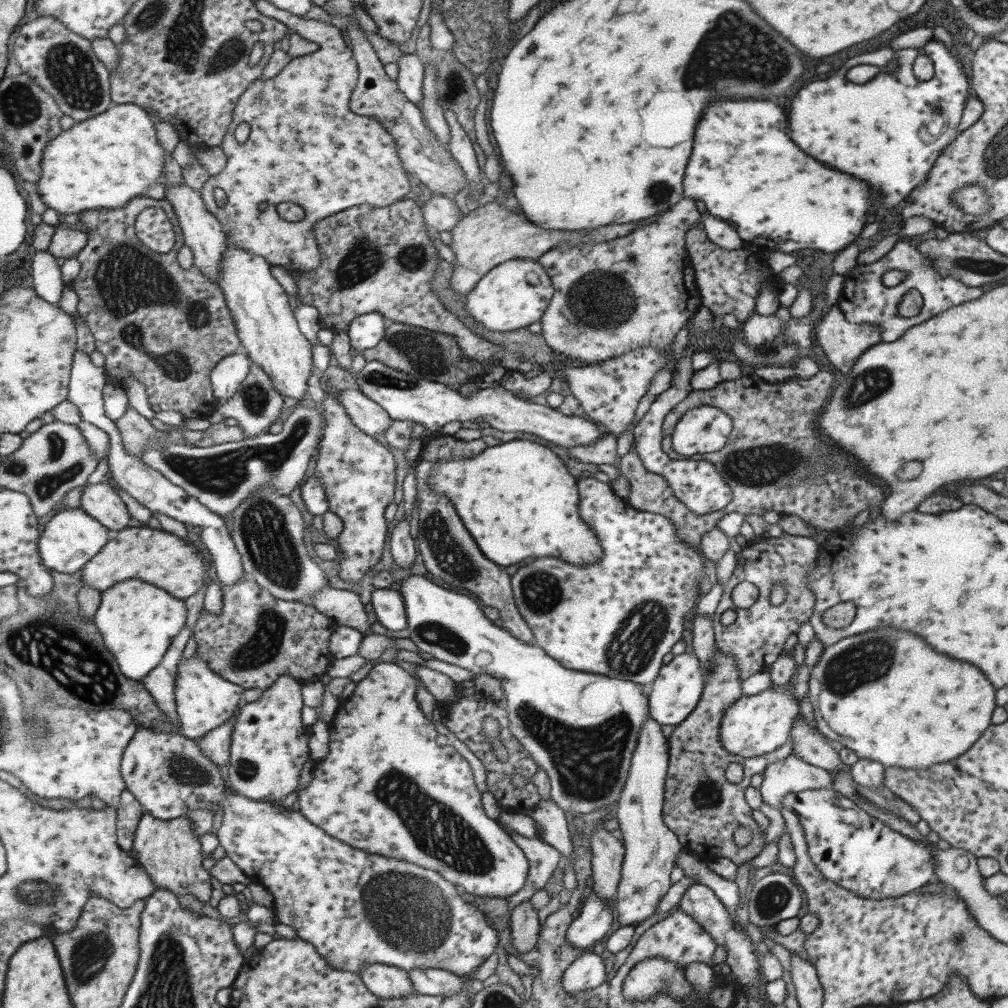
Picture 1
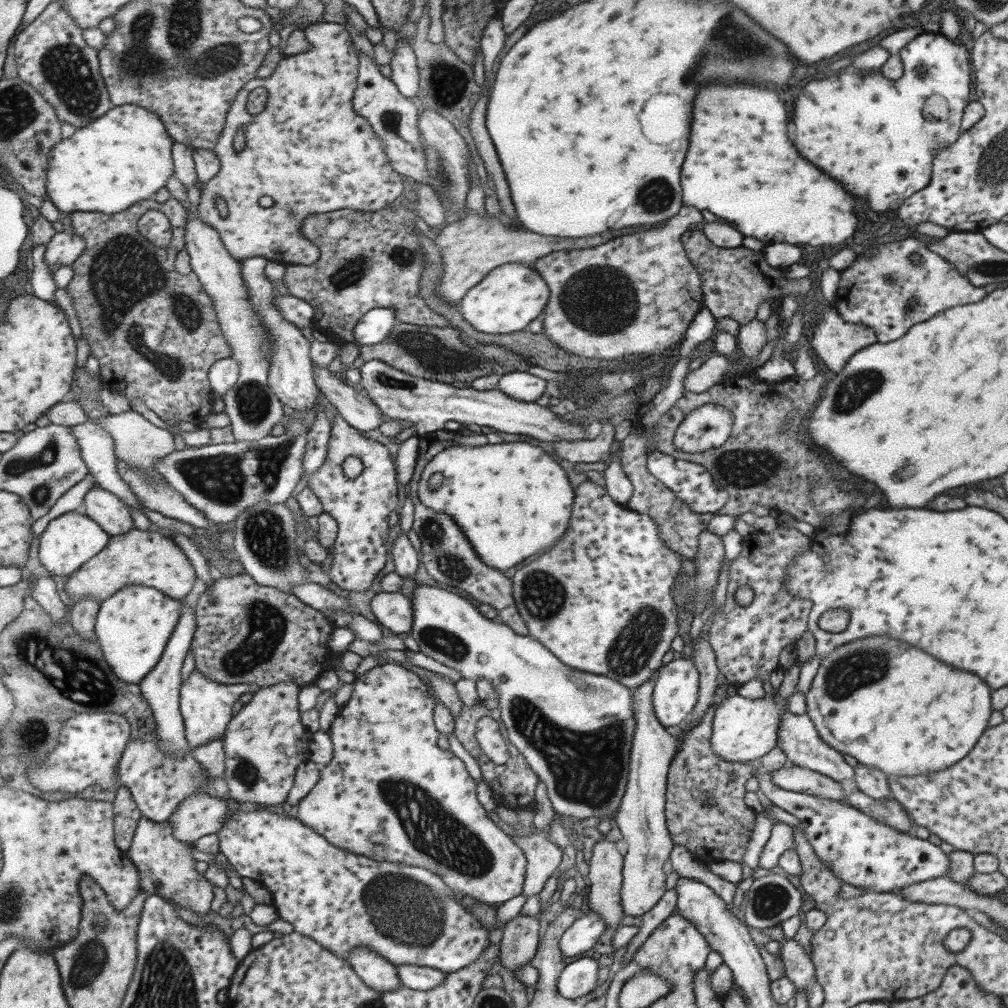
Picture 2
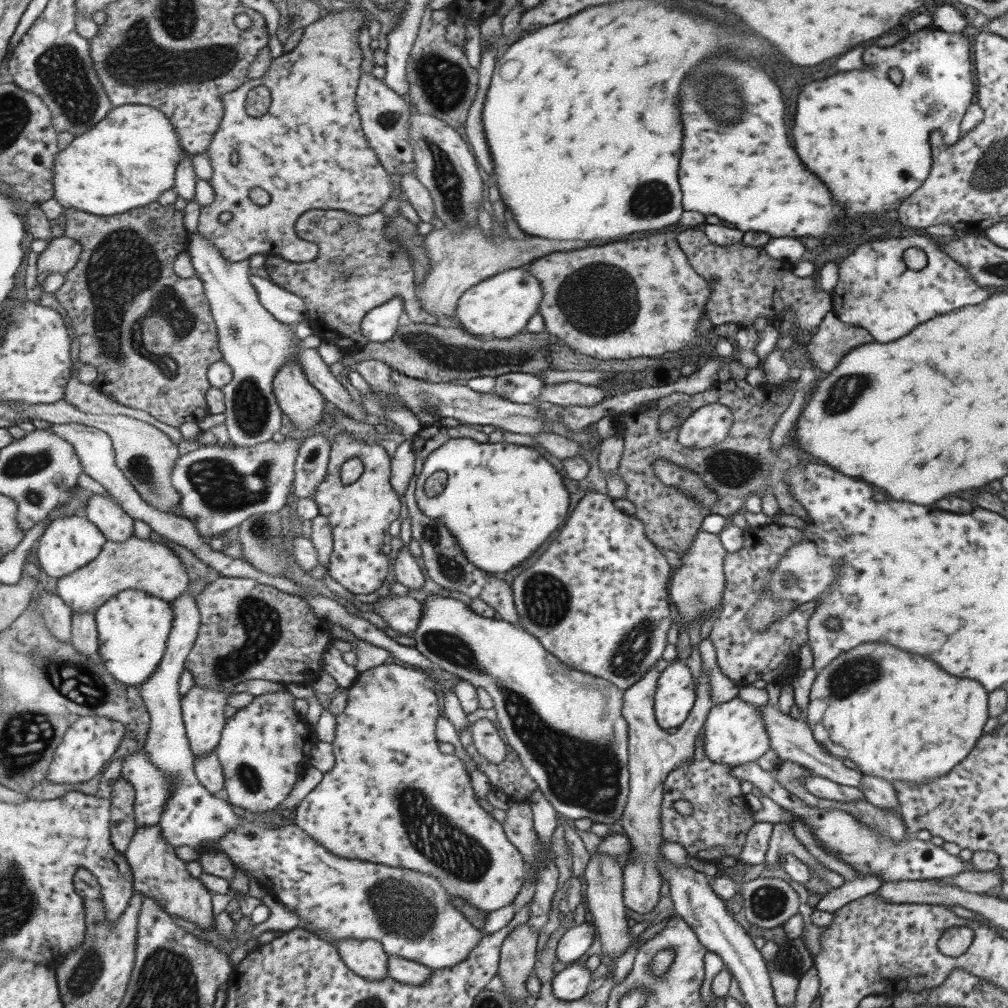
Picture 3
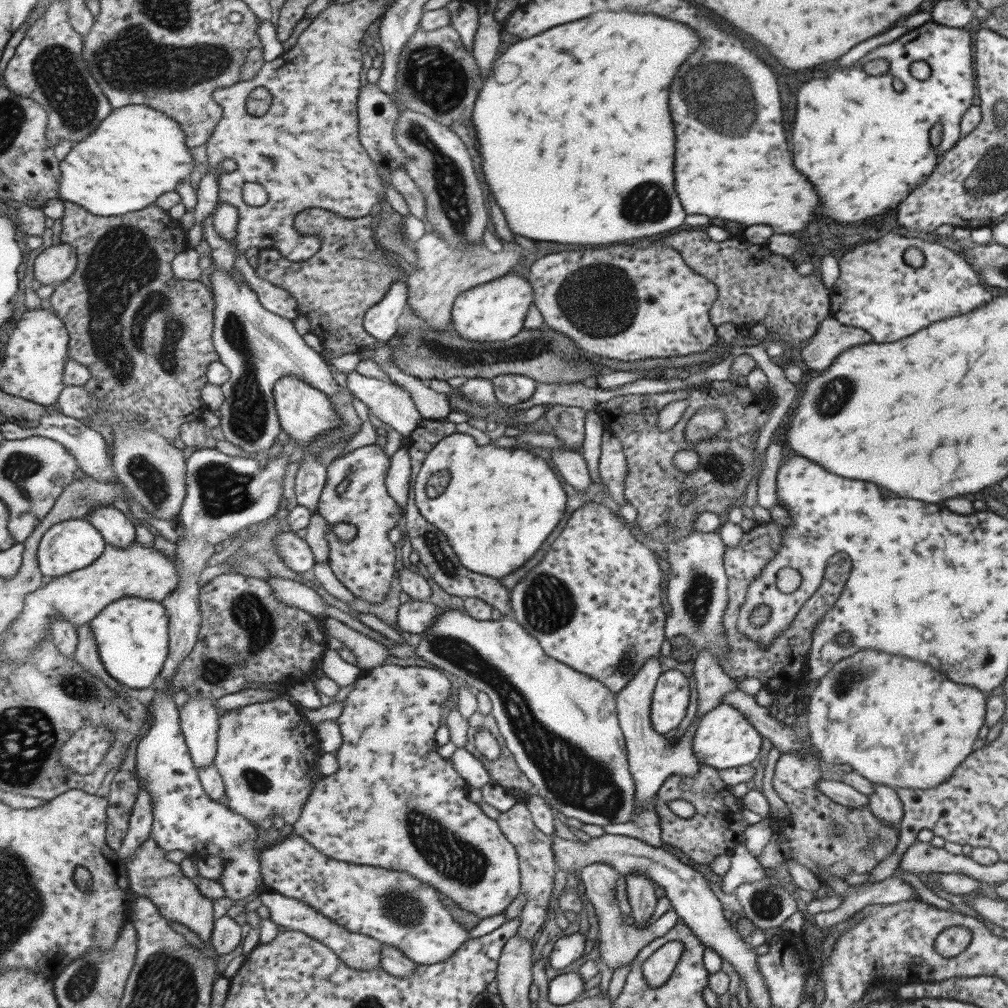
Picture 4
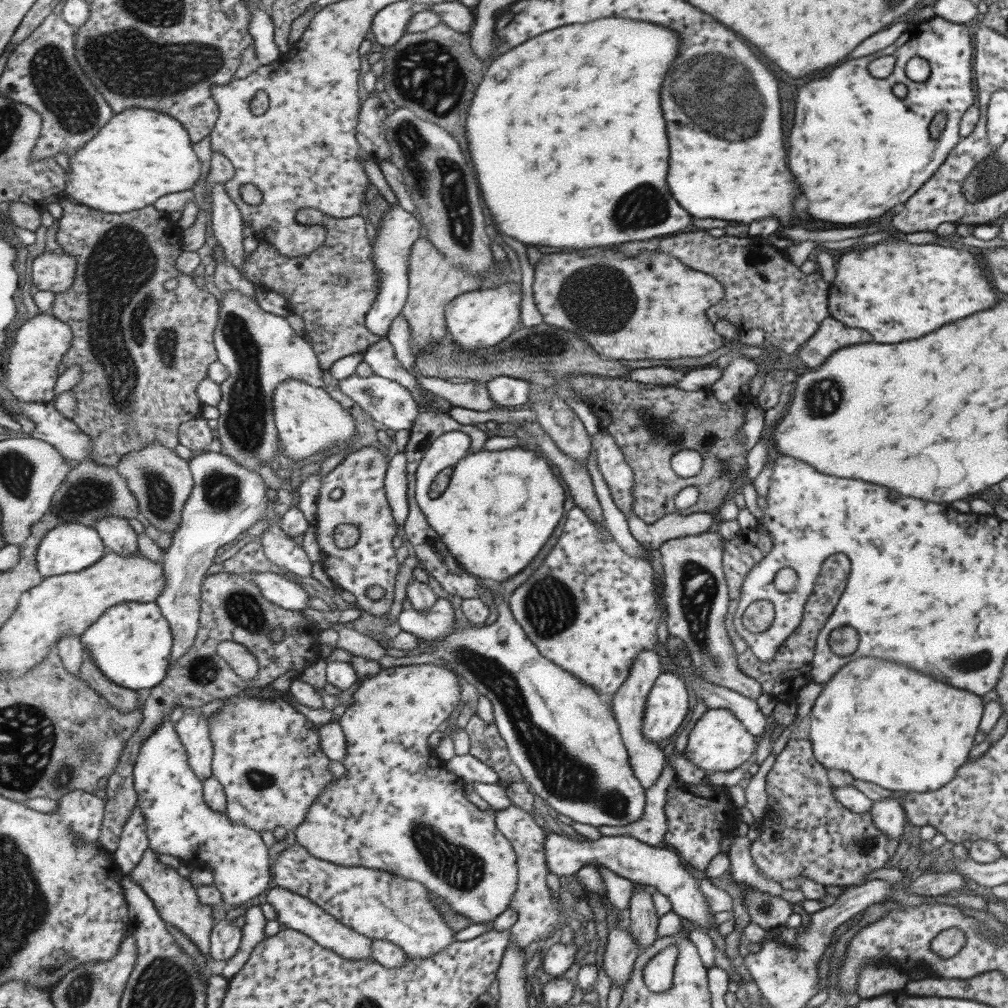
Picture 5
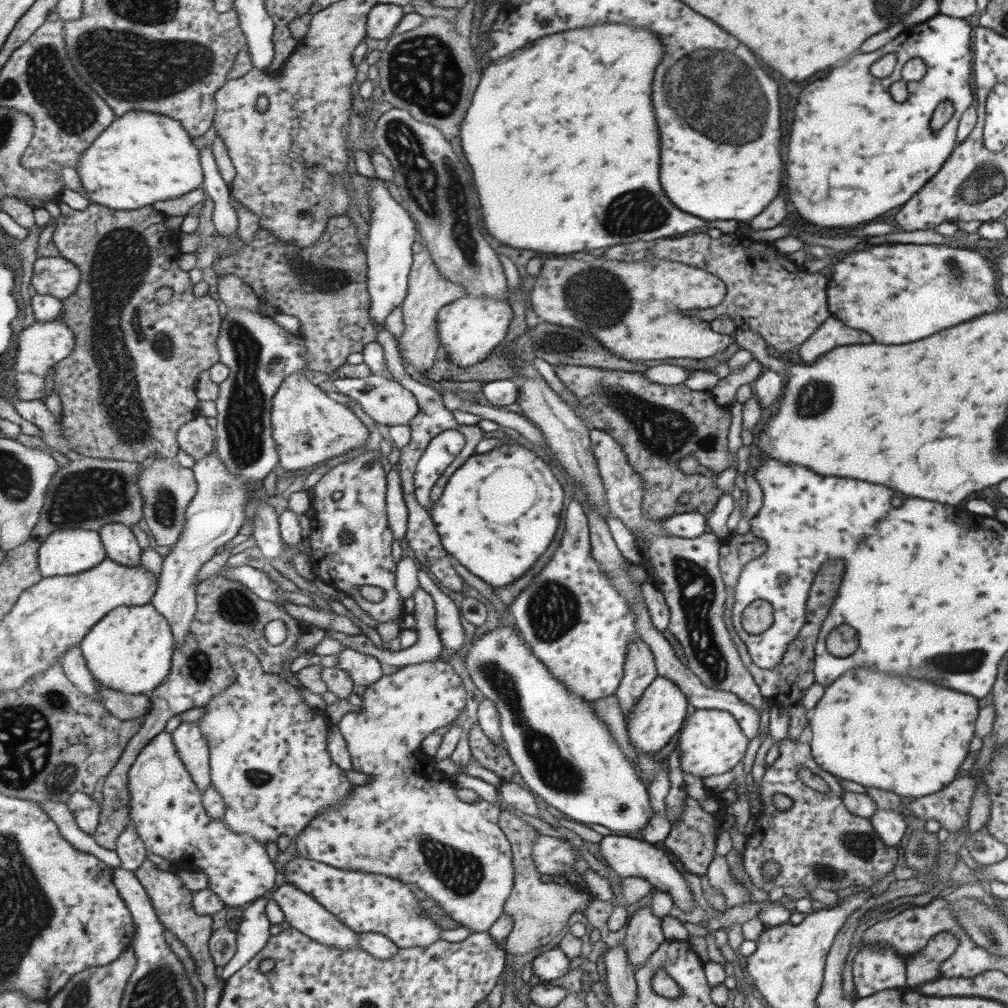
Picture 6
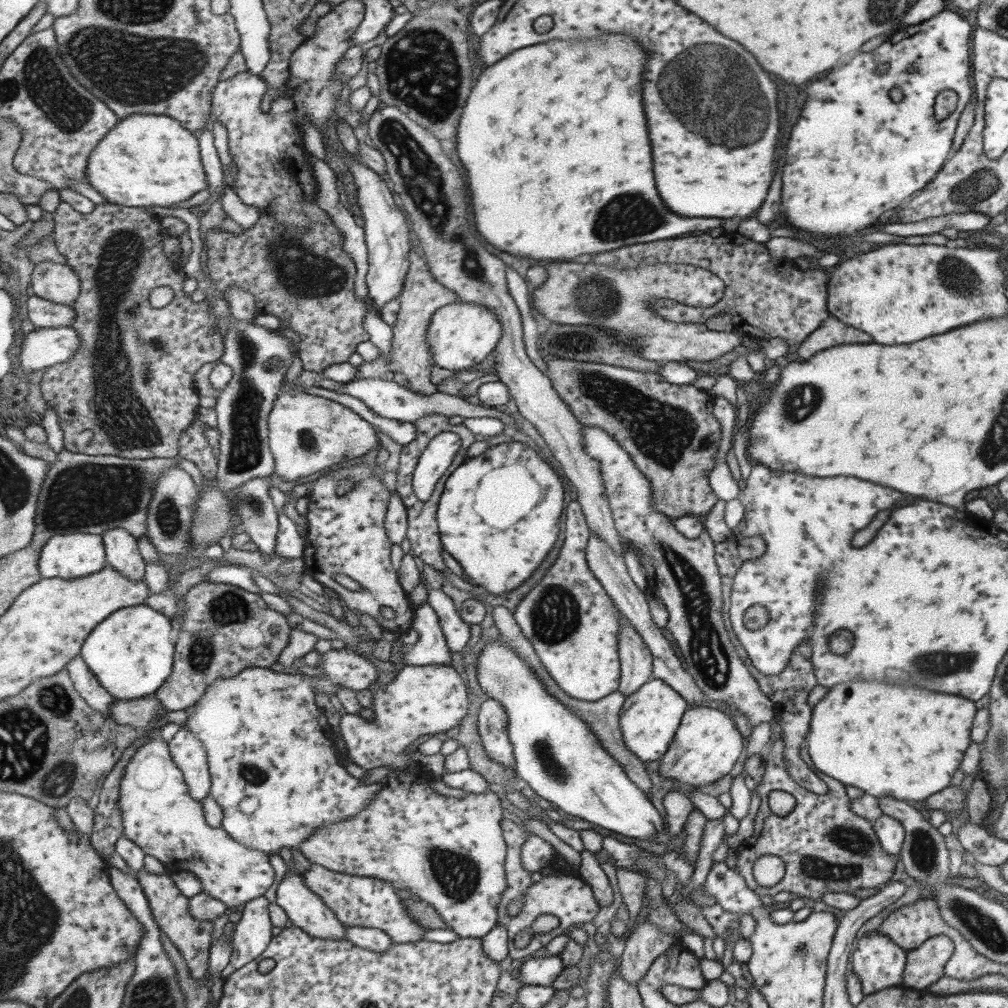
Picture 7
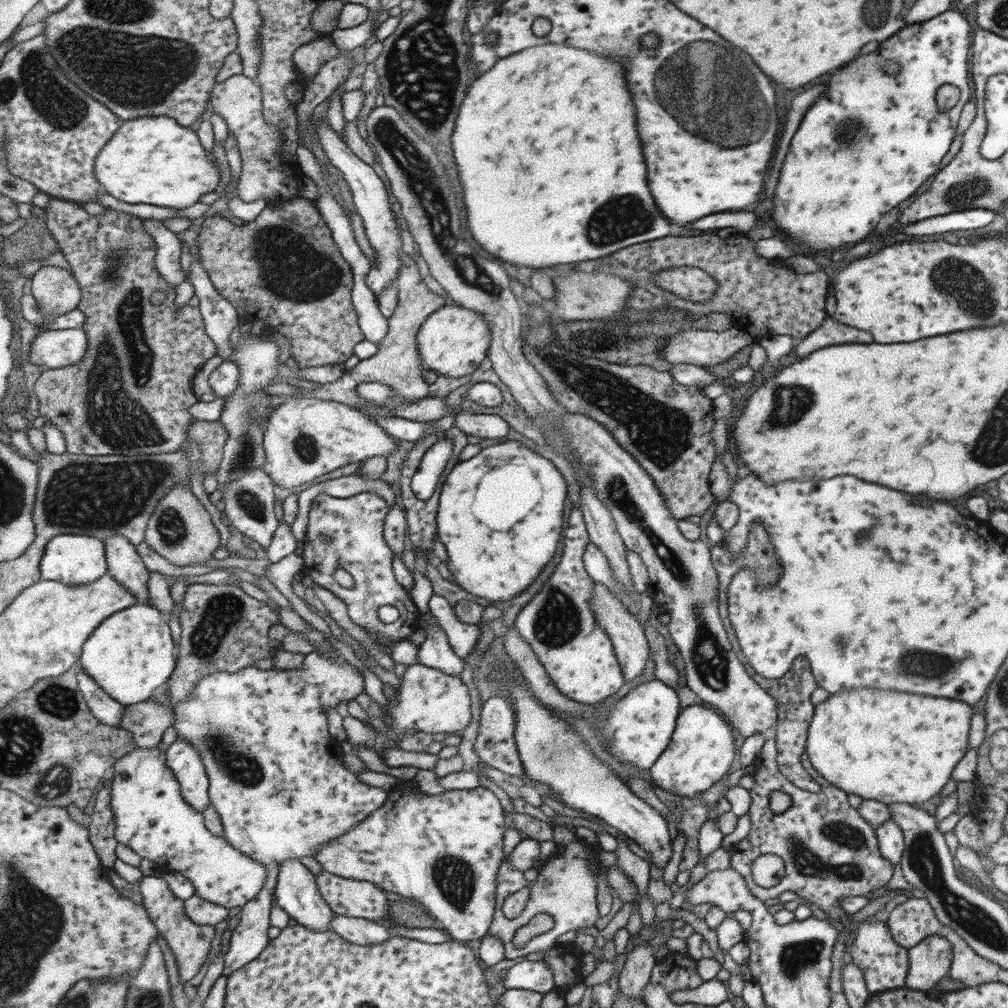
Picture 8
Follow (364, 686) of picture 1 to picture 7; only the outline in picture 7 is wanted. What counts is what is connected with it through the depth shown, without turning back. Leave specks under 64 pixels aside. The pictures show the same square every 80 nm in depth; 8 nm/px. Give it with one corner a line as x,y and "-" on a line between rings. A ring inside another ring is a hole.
447,664
405,665
399,670
397,675
393,677
391,683
388,685
379,685
379,689
376,693
373,693
373,699
372,710
375,714
373,720
367,720
358,714
345,713
341,715
340,732
348,747
349,757
353,762
362,766
365,770
373,770
373,768
379,768
379,766
392,766
392,771
382,780
381,793
378,793
376,798
374,798
372,803
365,810
362,810
359,814
356,814
356,816
350,817
351,820
341,822
341,824
339,824
339,822
333,822
333,824
329,824
328,826
322,826
317,833
300,846
300,850
311,863
328,867
329,870
364,877
380,878
385,882
391,882
393,886
397,886
401,892
406,893
408,896
430,903
442,917
442,920
450,926
451,930
457,932
460,938
482,938
482,936
485,936
485,934
496,925
496,906
499,902
499,898
501,898
501,892
503,892
505,888
503,874
505,843
503,842
503,838
501,838
501,828
499,828
499,822
501,822
503,812
501,812
501,808
499,808
497,795
489,791
483,792
483,794
469,793
463,798
441,796
441,794
435,793
429,787
429,773
433,774
429,767
425,768
424,766
413,764
412,760
408,758
408,754
411,753
412,748
416,747
418,743
423,740
425,735
441,735
441,733
447,732
447,730
451,730
451,728
457,728
457,726
465,720
465,716
467,716
467,712
469,712
469,692
467,692
467,686
465,686
461,674
459,674
455,668

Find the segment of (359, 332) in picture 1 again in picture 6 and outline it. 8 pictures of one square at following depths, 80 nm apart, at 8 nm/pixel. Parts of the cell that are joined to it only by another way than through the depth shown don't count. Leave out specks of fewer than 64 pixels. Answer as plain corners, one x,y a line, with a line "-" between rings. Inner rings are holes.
370,180
369,200
370,229
364,241
368,256
368,289
372,295
370,313
376,326
385,327
387,316
405,302
414,263
413,245
416,243
418,228
405,204
397,202
391,196
383,180

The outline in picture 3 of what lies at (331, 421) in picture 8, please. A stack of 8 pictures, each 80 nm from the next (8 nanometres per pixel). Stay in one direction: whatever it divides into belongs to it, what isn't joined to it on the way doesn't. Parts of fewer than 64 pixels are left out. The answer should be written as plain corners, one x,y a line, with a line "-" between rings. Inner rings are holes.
298,358
281,367
274,381
274,393
281,410
300,430
315,428
325,416
325,405
329,404
308,379

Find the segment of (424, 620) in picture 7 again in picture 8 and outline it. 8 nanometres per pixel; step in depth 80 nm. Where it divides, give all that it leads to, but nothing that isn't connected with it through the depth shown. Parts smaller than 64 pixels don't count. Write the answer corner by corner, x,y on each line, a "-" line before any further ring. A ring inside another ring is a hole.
437,620
436,622
437,626
433,626
433,623
424,625
421,622
419,628
425,629
427,635
419,646
418,662
442,670
445,674
458,676
465,670
465,662
452,650
448,634

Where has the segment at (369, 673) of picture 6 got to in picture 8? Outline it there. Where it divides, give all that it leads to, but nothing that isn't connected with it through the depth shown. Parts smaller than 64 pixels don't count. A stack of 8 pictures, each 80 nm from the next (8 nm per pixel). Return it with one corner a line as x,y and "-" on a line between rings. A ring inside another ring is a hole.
313,652
313,654
307,654
304,657
302,665
294,669
268,669
260,670
254,665
247,665
244,669
237,672
229,671
217,671
203,677
197,683
196,689
192,692
190,697
186,698
186,701
178,702
172,707
174,712
173,728
178,733
178,738
184,738
187,742
190,742
201,755
201,760
205,763
205,768
208,770
208,777
210,778
210,798
211,803
215,807
215,810
221,817
224,832
223,835
228,841
241,852
249,855
249,858
264,864
268,868
268,879
262,891
245,906
242,906
240,922
234,929
231,936
231,945
226,952
224,975
228,977
232,972
243,968
246,964
249,964
252,960
259,958
261,953
267,948
269,944
269,932
267,928
272,926
271,913
273,910
273,897
275,896
275,888
277,888
277,878
279,878
279,866
286,860
293,860
298,858
305,858
305,856
314,857
320,850
322,844
330,842
330,840
336,840
340,836
344,836
348,832
352,832
354,828
360,822
366,820
379,810
388,800
391,795
390,792
381,789
380,787
370,786
368,783
363,783
359,776
355,776
353,772
349,772
347,768
343,767
343,760
341,759
340,743
334,740
329,734
329,718
325,714
327,708
336,708
337,704
346,702
347,700
357,699
360,692
365,690
365,678
363,674
339,657
327,657
327,655
321,655
321,653

